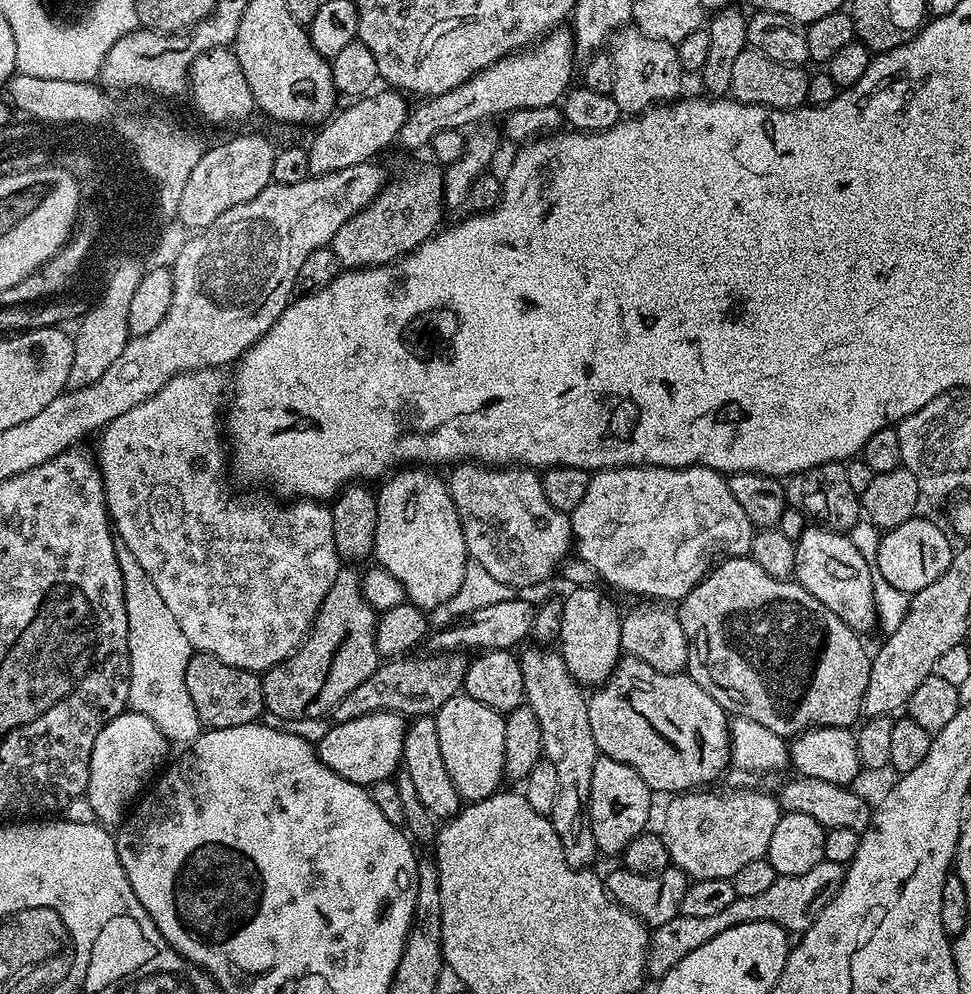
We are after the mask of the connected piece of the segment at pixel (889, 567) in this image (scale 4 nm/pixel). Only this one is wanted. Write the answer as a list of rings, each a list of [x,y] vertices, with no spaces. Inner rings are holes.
[[[917,514],[911,520],[902,522],[902,526],[887,529],[881,535],[878,546],[876,572],[879,579],[884,579],[887,587],[907,594],[930,586],[930,582],[934,582],[934,578],[950,566],[954,551],[954,545],[948,541],[949,533],[944,533],[934,521],[923,520],[922,516]]]

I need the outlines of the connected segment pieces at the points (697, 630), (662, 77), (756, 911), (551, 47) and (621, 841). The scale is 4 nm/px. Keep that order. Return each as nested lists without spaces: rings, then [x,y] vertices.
[[[730,556],[721,559],[704,579],[696,583],[694,590],[690,590],[690,594],[686,594],[684,599],[679,601],[675,614],[682,622],[682,630],[688,639],[686,675],[698,682],[698,686],[702,686],[702,690],[706,690],[706,694],[710,694],[710,698],[714,698],[714,702],[718,702],[718,706],[722,706],[724,711],[733,717],[750,718],[750,722],[758,722],[774,730],[774,734],[785,738],[795,738],[812,728],[852,728],[861,719],[866,682],[870,682],[872,656],[864,649],[864,644],[860,641],[863,639],[855,630],[846,626],[846,622],[842,622],[842,618],[834,614],[834,610],[826,610],[826,606],[822,606],[822,602],[818,602],[818,598],[814,598],[814,594],[810,594],[795,579],[771,576],[748,556]]]
[[[625,26],[612,37],[610,55],[614,62],[614,90],[610,95],[621,113],[639,114],[657,104],[671,102],[681,95],[686,73],[678,62],[676,45],[655,40],[635,26]]]
[[[823,860],[818,866],[806,870],[806,874],[797,876],[777,876],[774,886],[769,886],[762,894],[751,898],[737,896],[726,910],[714,914],[710,918],[690,918],[678,915],[670,918],[670,922],[655,925],[650,936],[650,955],[648,957],[647,975],[653,978],[665,976],[690,950],[698,950],[710,938],[722,934],[722,930],[730,930],[730,926],[742,926],[746,922],[774,922],[782,926],[789,934],[802,934],[818,918],[818,914],[838,894],[844,881],[845,865]]]
[[[557,26],[535,46],[514,52],[511,56],[504,56],[446,94],[417,103],[420,105],[417,108],[415,105],[409,111],[406,122],[402,122],[398,137],[399,147],[427,149],[433,136],[443,128],[464,130],[469,126],[491,121],[488,119],[495,112],[507,114],[519,108],[553,107],[573,83],[572,67],[576,60],[578,61],[578,53],[571,27]]]
[[[597,755],[594,775],[590,777],[590,826],[594,830],[597,849],[603,855],[604,852],[608,856],[623,853],[626,845],[634,842],[634,838],[649,827],[652,799],[652,789],[638,778],[633,768],[609,756]]]

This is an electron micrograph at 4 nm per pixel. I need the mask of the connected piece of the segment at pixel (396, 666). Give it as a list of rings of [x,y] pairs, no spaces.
[[[459,652],[416,655],[420,654],[409,654],[381,663],[380,667],[374,670],[374,674],[370,674],[370,678],[366,678],[366,682],[361,682],[356,689],[350,690],[350,694],[346,694],[346,698],[342,698],[342,702],[338,702],[338,706],[330,713],[331,719],[335,723],[341,724],[350,722],[354,718],[362,718],[371,712],[395,712],[405,718],[430,716],[437,712],[443,704],[450,702],[452,696],[457,695],[463,689],[464,675],[470,663],[469,657]]]

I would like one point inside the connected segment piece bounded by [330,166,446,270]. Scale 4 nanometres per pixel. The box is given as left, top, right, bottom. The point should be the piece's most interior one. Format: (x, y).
(407, 213)

